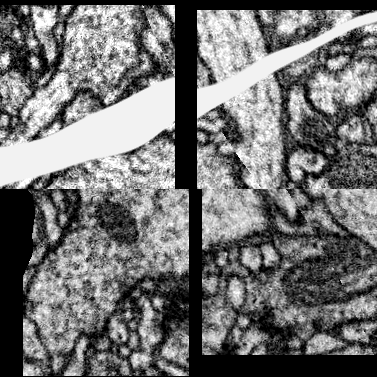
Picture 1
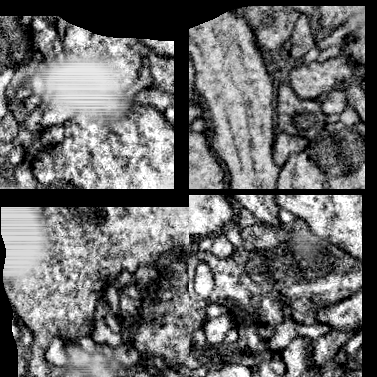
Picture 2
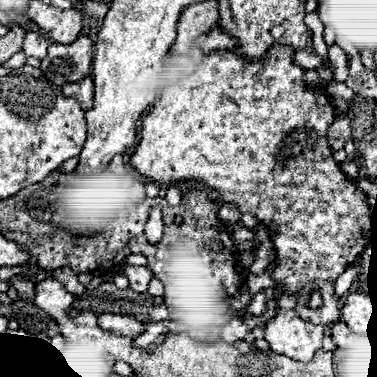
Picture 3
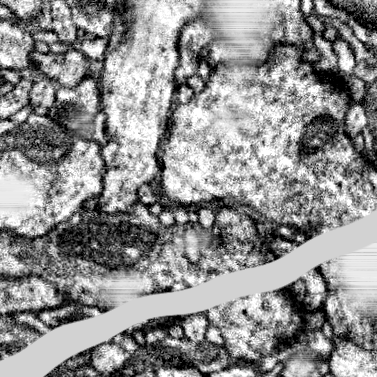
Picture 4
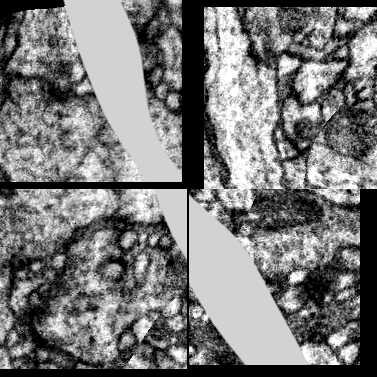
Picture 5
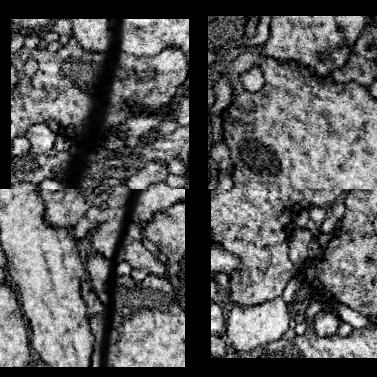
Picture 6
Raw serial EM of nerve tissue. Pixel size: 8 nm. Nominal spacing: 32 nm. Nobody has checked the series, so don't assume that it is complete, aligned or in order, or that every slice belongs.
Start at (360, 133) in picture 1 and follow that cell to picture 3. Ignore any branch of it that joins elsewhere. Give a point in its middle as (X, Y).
(35, 45)

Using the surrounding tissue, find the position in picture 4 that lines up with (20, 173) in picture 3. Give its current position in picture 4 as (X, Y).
(46, 213)

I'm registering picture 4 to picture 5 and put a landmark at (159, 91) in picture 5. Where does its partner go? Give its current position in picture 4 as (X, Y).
(201, 84)

